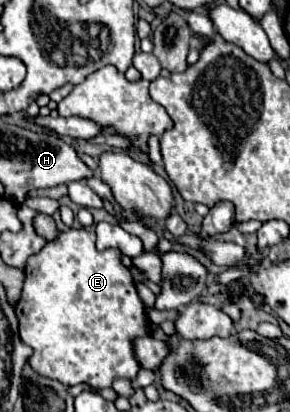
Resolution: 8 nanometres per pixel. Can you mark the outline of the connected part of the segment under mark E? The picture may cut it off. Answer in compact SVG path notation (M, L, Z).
M68 229L32 255L24 269L26 283L16 303L16 315L20 321L20 339L32 349L28 357L32 371L64 385L86 383L94 389L106 389L120 377L136 377L140 363L134 353L134 339L150 335L152 329L146 317L146 305L136 291L132 275L120 261L122 253L118 249L98 251L94 243L96 233L92 229Z

